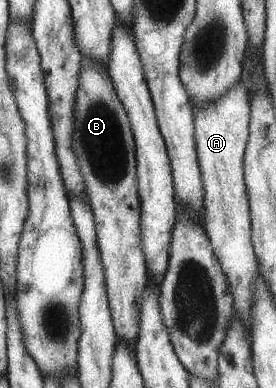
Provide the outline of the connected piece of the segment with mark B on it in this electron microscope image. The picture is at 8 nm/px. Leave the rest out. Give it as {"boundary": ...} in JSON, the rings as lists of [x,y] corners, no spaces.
{"boundary":[[[80,54],[80,68],[78,68],[78,84],[76,84],[76,90],[74,90],[74,110],[72,110],[72,118],[74,118],[74,122],[72,122],[74,130],[70,132],[70,148],[72,148],[72,154],[74,154],[76,162],[78,162],[80,176],[82,176],[82,182],[84,182],[84,194],[86,194],[87,202],[91,207],[93,215],[93,222],[96,230],[96,246],[98,246],[98,252],[100,252],[102,268],[104,268],[104,284],[106,284],[106,298],[108,298],[108,307],[110,308],[110,315],[112,316],[112,326],[114,326],[117,340],[122,340],[124,344],[128,344],[130,348],[134,348],[136,330],[138,330],[138,312],[140,312],[140,310],[138,310],[138,298],[142,296],[148,278],[146,258],[144,257],[144,252],[142,252],[142,244],[140,244],[140,200],[138,199],[138,192],[136,189],[134,140],[128,118],[124,108],[122,108],[122,104],[118,101],[112,82],[108,77],[108,74],[106,74],[105,67],[102,66],[100,62],[96,62],[96,60],[90,60],[90,58],[84,56],[84,54]]]}

